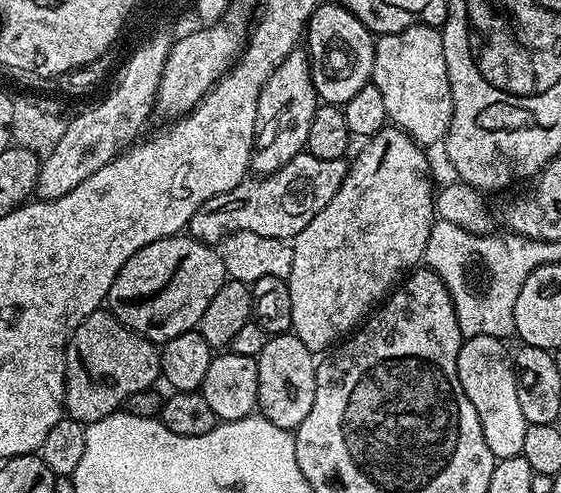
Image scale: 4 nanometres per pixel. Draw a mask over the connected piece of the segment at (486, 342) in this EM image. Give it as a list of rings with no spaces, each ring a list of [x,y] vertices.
[[[473,336],[464,339],[457,356],[458,380],[461,381],[462,390],[469,397],[470,403],[477,410],[478,419],[481,420],[482,435],[485,436],[485,442],[497,460],[509,459],[510,456],[519,455],[523,452],[525,432],[528,428],[517,396],[517,374],[514,357],[511,352],[508,352],[506,346],[504,339],[501,338]]]

